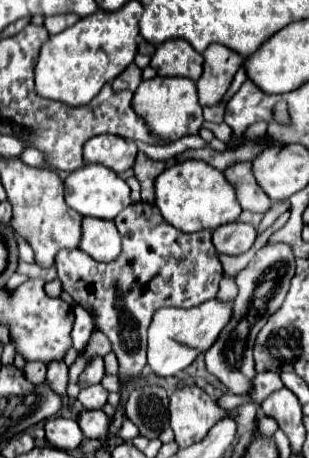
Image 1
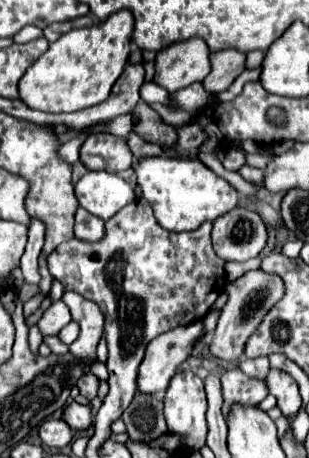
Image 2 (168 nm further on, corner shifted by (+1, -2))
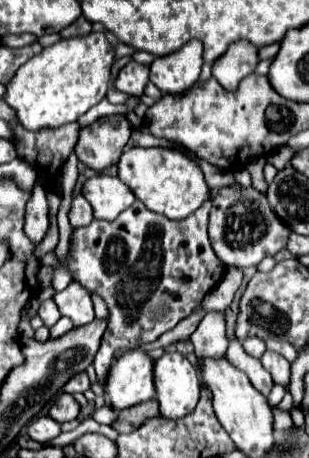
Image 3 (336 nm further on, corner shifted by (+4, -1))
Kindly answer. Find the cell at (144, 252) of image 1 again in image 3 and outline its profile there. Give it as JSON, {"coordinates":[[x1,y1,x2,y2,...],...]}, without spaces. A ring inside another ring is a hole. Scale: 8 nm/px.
{"coordinates":[[135,200,129,210,111,222,93,220,87,228,73,230,65,260,59,260,57,252,49,252,39,260,41,266,51,266,53,270,65,266,73,282,91,294,99,294,107,304,107,330,93,362,101,384,109,376,117,350,143,346,145,330,147,342,155,342,163,332,191,316,203,298,221,282,225,264,217,258,207,238,209,208,211,204,203,204,193,216,175,222,149,212,145,204]]}

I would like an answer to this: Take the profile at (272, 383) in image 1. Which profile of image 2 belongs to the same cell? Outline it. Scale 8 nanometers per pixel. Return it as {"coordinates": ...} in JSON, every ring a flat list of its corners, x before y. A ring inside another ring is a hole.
{"coordinates":[[256,357,256,359,242,359,240,361,240,369,250,375,250,377,256,377,256,379,266,379,268,371,270,371,270,365,268,365,268,357]]}

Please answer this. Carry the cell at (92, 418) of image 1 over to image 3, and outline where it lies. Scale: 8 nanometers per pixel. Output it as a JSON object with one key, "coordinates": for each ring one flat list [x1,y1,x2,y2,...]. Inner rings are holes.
{"coordinates":[[61,394,61,396,55,400,55,404,51,406,49,416,51,416,53,420,57,420,59,424,63,424,63,422,77,420,77,418,79,418,79,412,81,412,79,402,77,402,71,394]]}

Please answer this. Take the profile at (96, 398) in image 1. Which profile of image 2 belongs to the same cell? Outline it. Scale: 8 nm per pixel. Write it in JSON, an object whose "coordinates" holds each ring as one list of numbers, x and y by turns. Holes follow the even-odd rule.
{"coordinates":[[84,375,84,377,80,377,80,379,76,381,76,385,78,385,78,389,80,389,80,395,92,401,92,399,96,397,96,391,98,391,98,377,94,377,94,375]]}

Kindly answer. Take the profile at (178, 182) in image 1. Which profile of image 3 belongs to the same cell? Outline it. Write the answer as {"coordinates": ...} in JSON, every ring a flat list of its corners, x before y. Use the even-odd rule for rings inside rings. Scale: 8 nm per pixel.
{"coordinates":[[127,146,117,168,121,182,125,182,139,200,151,212,157,212,169,220,185,220,197,208,201,208,203,202,211,200,211,190,203,178,199,164,179,150]]}

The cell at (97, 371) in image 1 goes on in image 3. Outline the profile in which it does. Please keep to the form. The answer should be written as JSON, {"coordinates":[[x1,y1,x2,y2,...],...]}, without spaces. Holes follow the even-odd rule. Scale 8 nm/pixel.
{"coordinates":[[69,284,65,290,55,294,55,304,59,306,59,312,67,318,71,318,73,326,85,326,89,322,93,322,95,314,93,314,93,302,89,292,85,292,85,288,81,288,79,284]]}

